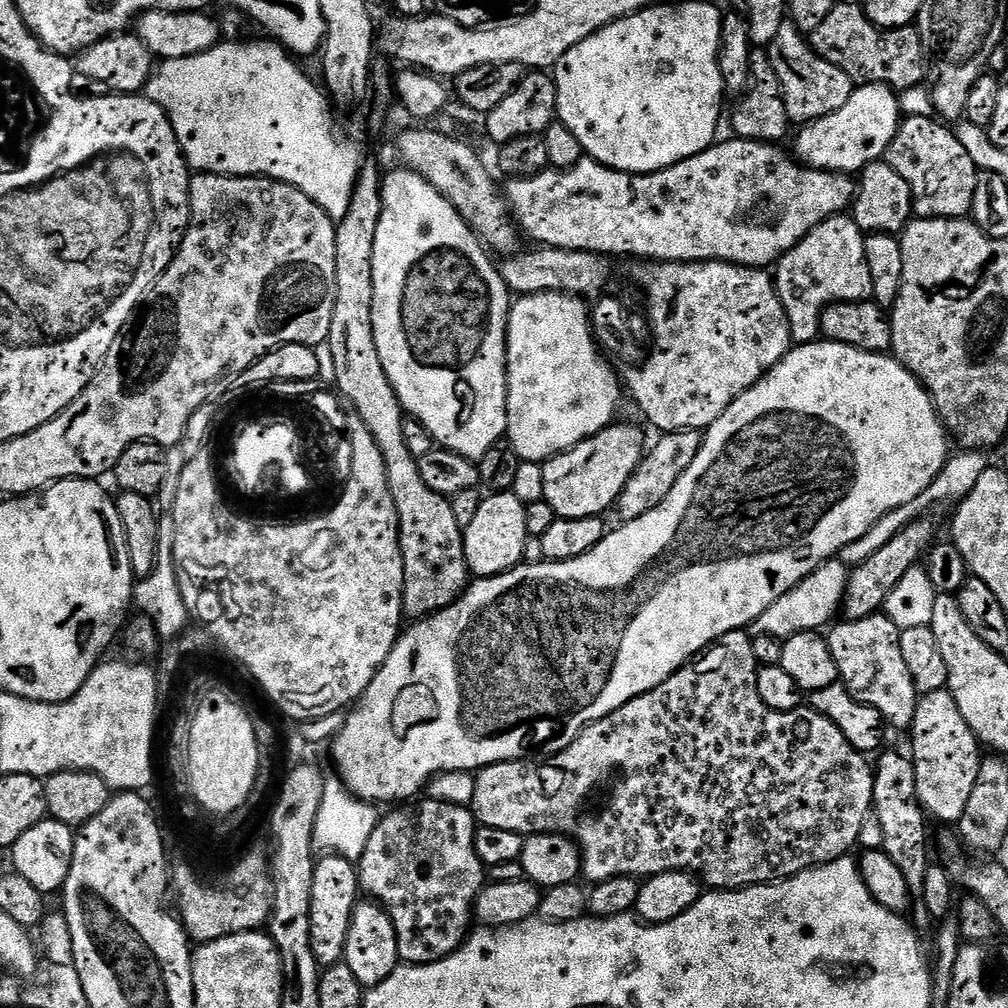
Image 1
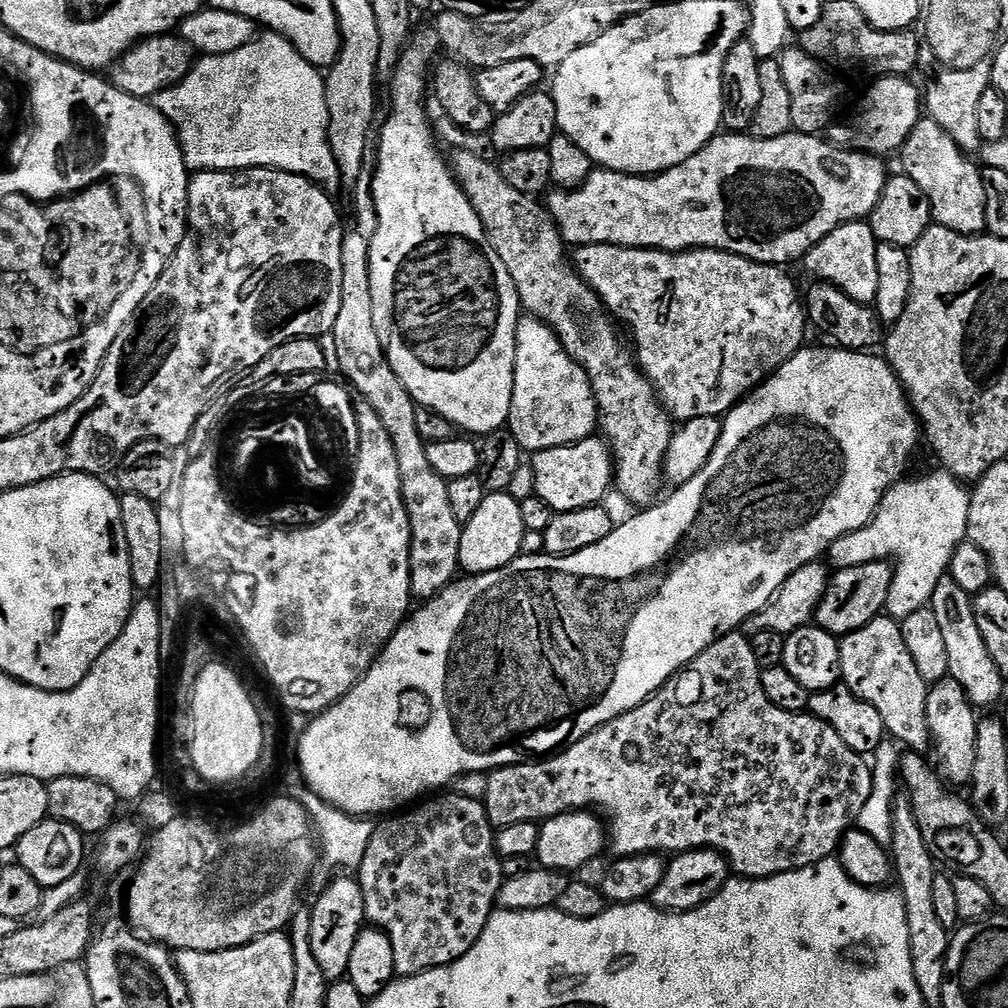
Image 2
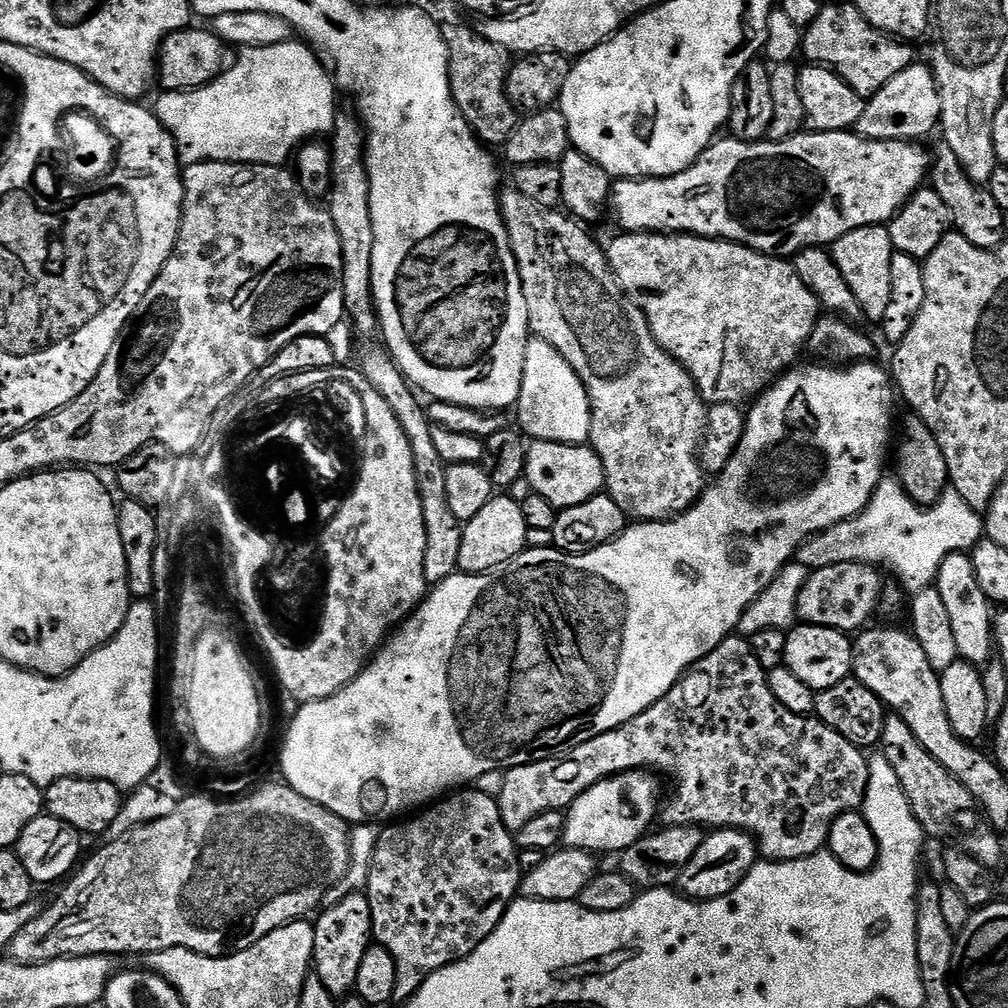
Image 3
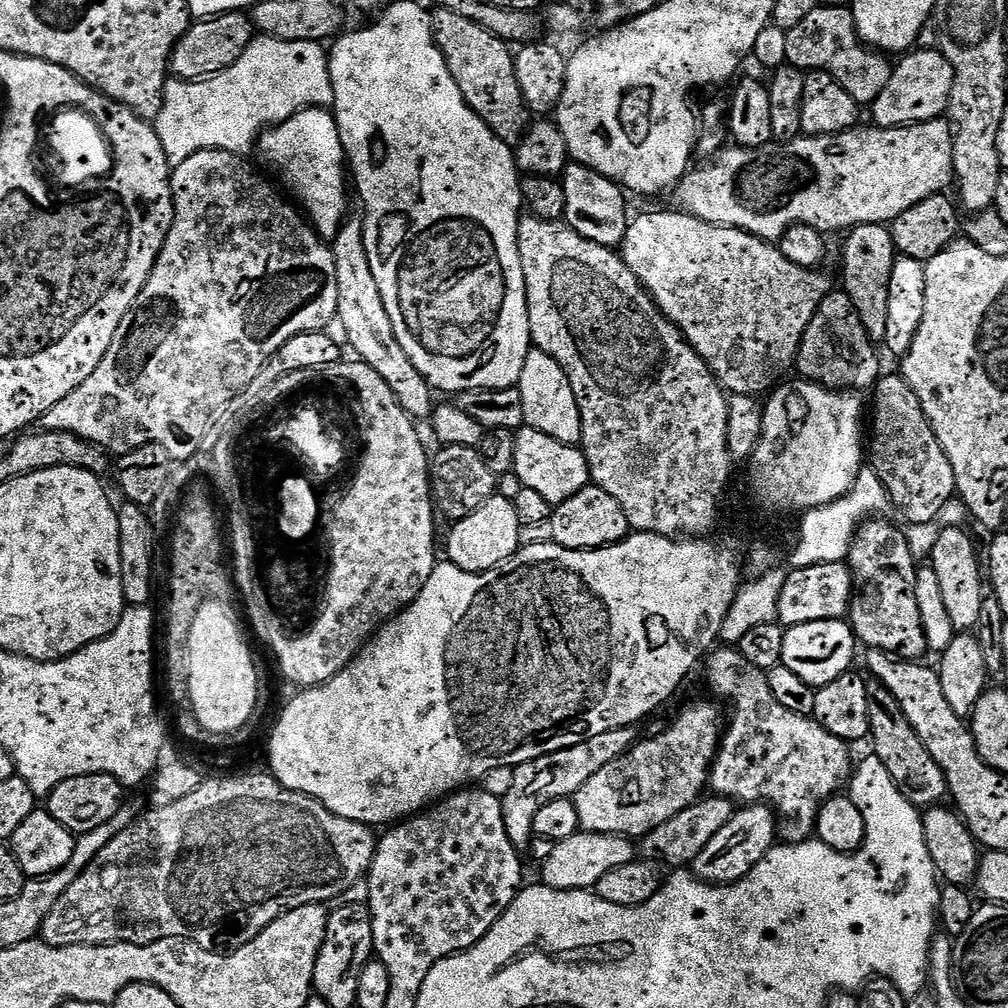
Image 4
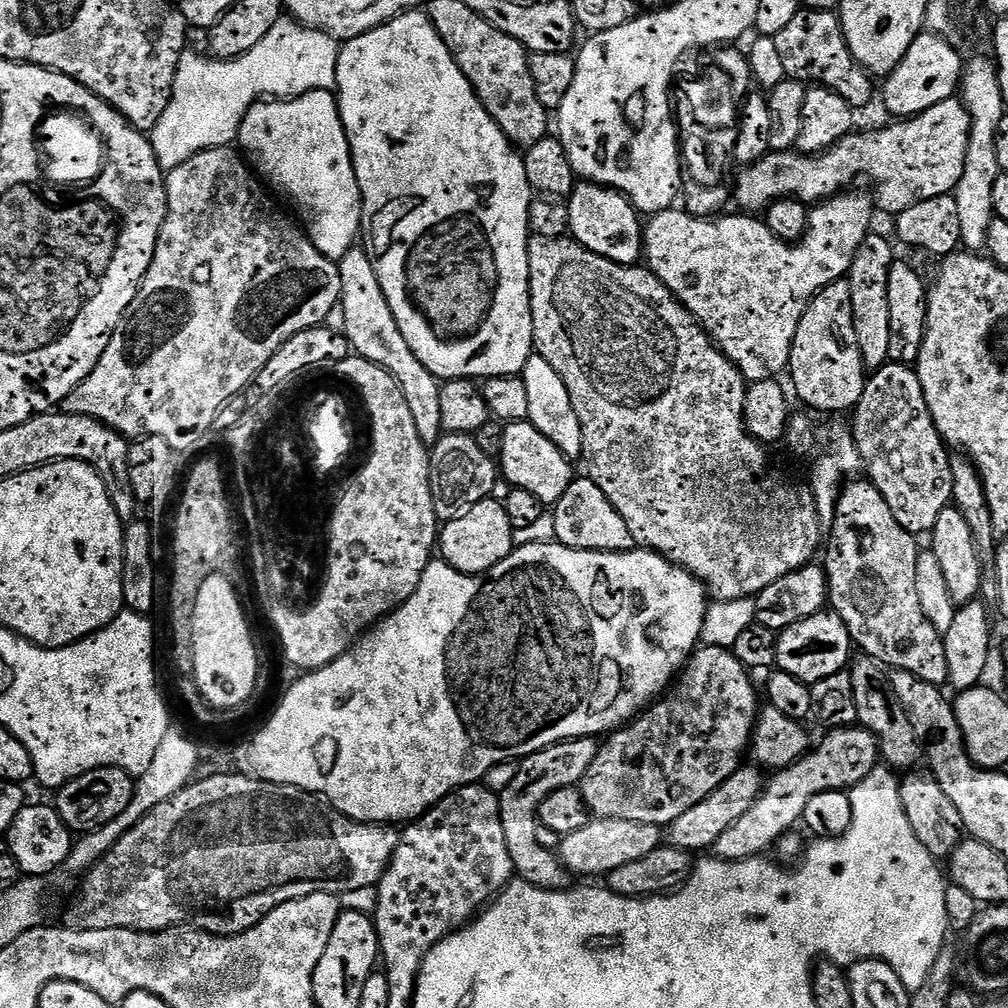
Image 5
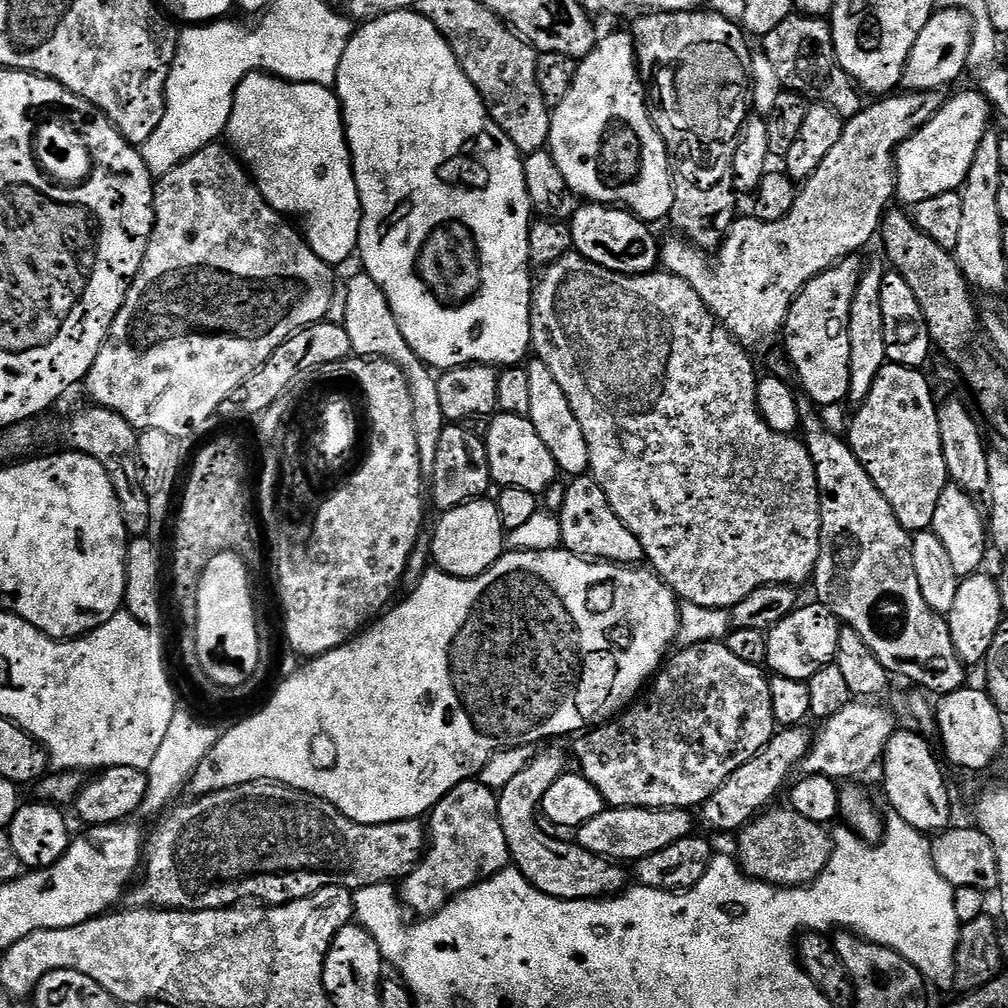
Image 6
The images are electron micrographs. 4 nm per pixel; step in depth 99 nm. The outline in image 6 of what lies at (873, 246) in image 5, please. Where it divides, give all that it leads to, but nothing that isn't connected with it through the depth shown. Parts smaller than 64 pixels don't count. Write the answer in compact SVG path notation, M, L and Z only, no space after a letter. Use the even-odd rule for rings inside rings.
M883 259L867 261L861 271L858 290L854 294L854 302L850 306L850 390L848 400L859 406L870 394L870 386L874 378L886 363L886 342L882 326L882 278L886 271Z

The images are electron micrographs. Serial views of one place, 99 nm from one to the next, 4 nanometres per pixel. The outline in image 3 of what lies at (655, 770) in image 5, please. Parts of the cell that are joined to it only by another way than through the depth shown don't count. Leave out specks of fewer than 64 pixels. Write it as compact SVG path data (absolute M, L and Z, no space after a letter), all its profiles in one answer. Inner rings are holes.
M648 770L619 772L617 776L607 776L590 786L566 809L563 843L593 854L619 854L634 846L634 842L648 835L662 804L660 784L652 776L655 775Z

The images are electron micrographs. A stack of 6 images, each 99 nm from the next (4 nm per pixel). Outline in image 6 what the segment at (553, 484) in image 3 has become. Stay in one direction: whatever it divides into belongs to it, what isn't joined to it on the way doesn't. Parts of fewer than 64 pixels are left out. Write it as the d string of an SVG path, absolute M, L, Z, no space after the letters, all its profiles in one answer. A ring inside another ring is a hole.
M493 415L486 437L486 451L493 481L505 488L521 488L543 494L558 477L556 463L550 450L546 450L546 442L538 438L538 430L534 430L532 421L526 416Z

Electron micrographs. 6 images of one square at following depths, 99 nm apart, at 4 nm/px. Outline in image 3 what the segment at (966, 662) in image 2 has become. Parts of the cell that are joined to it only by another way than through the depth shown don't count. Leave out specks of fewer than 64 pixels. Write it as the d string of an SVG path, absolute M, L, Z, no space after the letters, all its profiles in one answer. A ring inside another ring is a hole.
M950 553L937 571L934 586L938 594L942 594L942 602L950 617L959 659L977 666L987 664L994 650L994 624L991 619L984 620L986 601L974 574L971 555Z

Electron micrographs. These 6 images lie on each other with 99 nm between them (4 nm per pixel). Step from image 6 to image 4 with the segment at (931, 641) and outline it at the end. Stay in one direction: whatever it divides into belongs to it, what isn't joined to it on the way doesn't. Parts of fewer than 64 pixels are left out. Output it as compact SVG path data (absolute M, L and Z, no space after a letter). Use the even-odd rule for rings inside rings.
M871 518L865 520L857 529L852 540L846 563L854 570L855 588L852 594L850 620L854 625L856 639L865 649L886 652L902 660L919 661L923 652L929 651L924 629L919 626L900 628L900 624L919 621L918 606L915 604L917 557L912 555L905 533L896 529L888 518Z

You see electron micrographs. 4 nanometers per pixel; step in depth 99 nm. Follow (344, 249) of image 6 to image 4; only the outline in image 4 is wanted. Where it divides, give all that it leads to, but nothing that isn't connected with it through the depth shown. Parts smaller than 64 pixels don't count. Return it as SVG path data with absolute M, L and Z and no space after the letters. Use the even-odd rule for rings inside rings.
M327 107L303 108L300 112L294 113L286 122L273 124L265 130L258 141L258 152L268 159L268 164L276 168L276 172L296 191L295 199L299 207L306 213L316 233L321 240L331 242L340 233L340 227L345 220L349 219L348 196L344 193L344 176L346 180L346 157L340 131L336 125L335 115Z

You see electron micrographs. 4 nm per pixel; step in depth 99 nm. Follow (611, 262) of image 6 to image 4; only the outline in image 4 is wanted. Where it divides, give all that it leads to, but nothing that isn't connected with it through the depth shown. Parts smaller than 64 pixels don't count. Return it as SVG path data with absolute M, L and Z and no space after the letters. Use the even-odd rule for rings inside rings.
M575 162L569 163L565 168L562 183L566 190L564 220L568 225L578 234L582 234L582 238L590 238L607 248L615 249L623 245L630 223L628 204L624 201L625 189L601 172Z

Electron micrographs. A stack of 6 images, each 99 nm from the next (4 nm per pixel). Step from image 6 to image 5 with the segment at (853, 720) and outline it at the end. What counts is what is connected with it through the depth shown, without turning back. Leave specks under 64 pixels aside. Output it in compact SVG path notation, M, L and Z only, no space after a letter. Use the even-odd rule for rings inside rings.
M838 728L827 735L817 748L815 745L801 760L788 768L779 769L773 775L776 777L765 783L754 806L746 810L746 814L742 814L742 818L738 818L738 822L734 822L734 826L730 826L722 838L718 838L714 849L715 859L754 860L763 857L768 847L771 849L778 840L796 828L795 824L803 821L810 798L823 792L850 790L878 766L880 746L867 728Z

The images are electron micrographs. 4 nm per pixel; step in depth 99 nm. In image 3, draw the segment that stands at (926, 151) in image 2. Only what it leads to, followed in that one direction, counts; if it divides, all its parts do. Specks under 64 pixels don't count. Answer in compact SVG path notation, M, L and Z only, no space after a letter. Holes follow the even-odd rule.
M940 146L930 164L930 186L946 202L948 213L952 219L951 227L965 236L974 246L979 248L998 248L1006 240L1006 229L1002 226L1002 210L998 210L998 202L989 194L987 187L975 184L964 168L954 158L954 150Z

